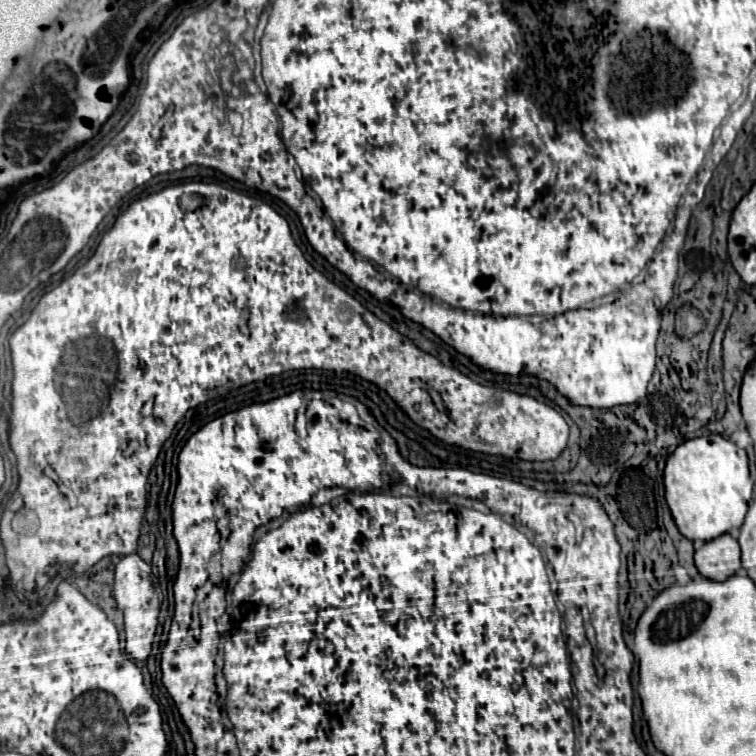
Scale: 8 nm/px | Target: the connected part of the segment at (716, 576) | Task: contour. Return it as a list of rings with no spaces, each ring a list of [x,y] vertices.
[[[723,534],[705,542],[695,552],[697,570],[709,580],[727,580],[741,568],[739,544],[731,534]]]

